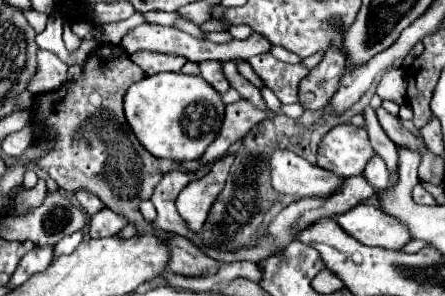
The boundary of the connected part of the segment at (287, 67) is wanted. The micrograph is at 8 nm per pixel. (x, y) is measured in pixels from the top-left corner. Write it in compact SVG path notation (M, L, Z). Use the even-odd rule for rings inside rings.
M259 54L247 60L255 74L261 78L261 82L275 92L275 96L281 100L281 104L293 104L297 102L297 88L299 82L309 74L309 68L297 64L285 64L273 58L271 54Z

